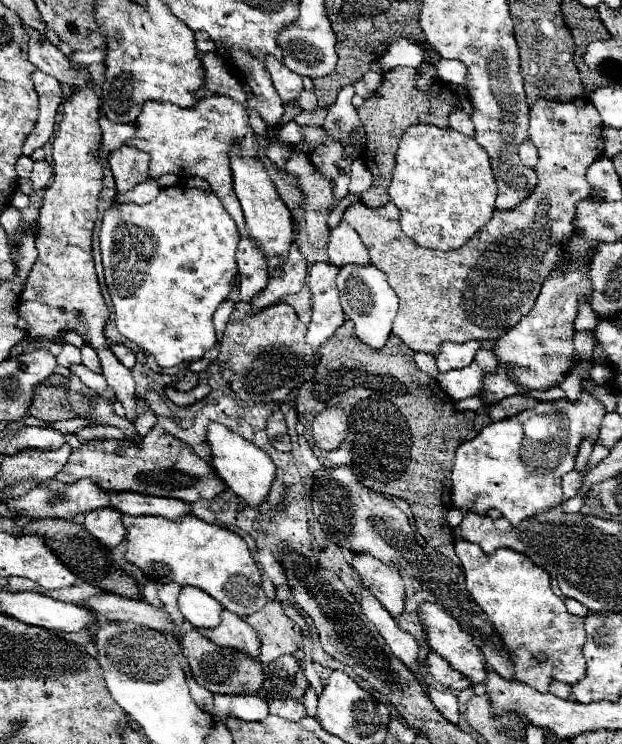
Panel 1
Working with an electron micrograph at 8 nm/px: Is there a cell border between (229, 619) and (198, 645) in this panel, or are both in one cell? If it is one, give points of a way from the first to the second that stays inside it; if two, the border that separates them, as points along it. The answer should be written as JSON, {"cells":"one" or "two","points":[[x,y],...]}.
{"cells":"two","points":[[201,631],[207,639],[219,645],[243,650],[245,653],[250,654],[251,657],[258,658]]}

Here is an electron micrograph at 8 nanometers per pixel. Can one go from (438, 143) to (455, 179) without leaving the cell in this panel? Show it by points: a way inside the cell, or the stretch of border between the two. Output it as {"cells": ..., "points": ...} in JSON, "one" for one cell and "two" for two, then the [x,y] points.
{"cells":"one","points":[[447,172]]}

